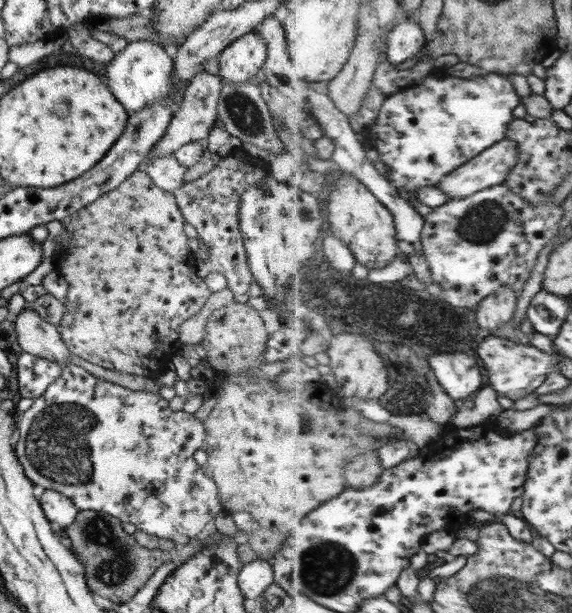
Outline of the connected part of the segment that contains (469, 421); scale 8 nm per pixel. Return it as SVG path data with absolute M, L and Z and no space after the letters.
M491 385L483 387L476 398L474 407L462 407L451 420L457 428L469 428L488 421L496 421L504 411L497 390Z

